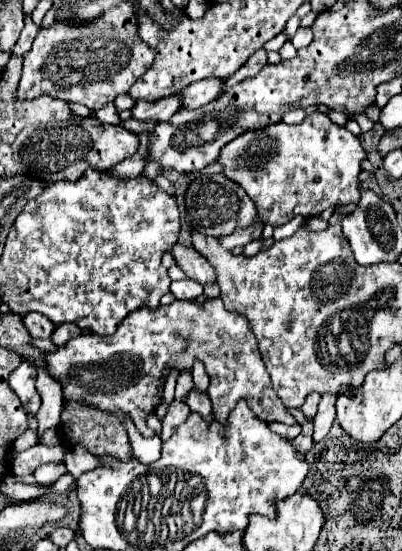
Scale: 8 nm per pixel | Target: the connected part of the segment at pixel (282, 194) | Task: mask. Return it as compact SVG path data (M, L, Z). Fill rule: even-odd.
M317 110L305 116L305 120L295 126L277 122L277 124L269 124L269 128L263 128L263 130L243 132L241 136L237 136L235 140L223 146L217 162L223 166L225 176L229 176L233 182L245 188L249 198L255 202L259 220L277 228L299 214L303 218L309 218L309 216L319 216L325 208L331 208L331 206L357 204L359 172L361 172L363 158L365 158L365 152L359 144L359 138L351 134L347 128L333 124L323 112Z

